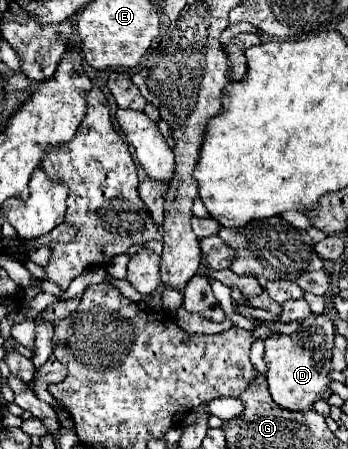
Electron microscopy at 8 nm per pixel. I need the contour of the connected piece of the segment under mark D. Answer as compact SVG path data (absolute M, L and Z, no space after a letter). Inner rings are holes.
M308 332L308 336L304 334L290 334L290 336L270 336L266 338L266 352L264 352L264 360L268 364L266 370L266 380L268 380L268 388L270 388L270 396L272 400L280 406L286 408L290 412L308 412L314 408L316 400L324 400L330 396L330 384L332 378L328 376L330 372L330 356L332 356L332 346L322 346L316 344Z

